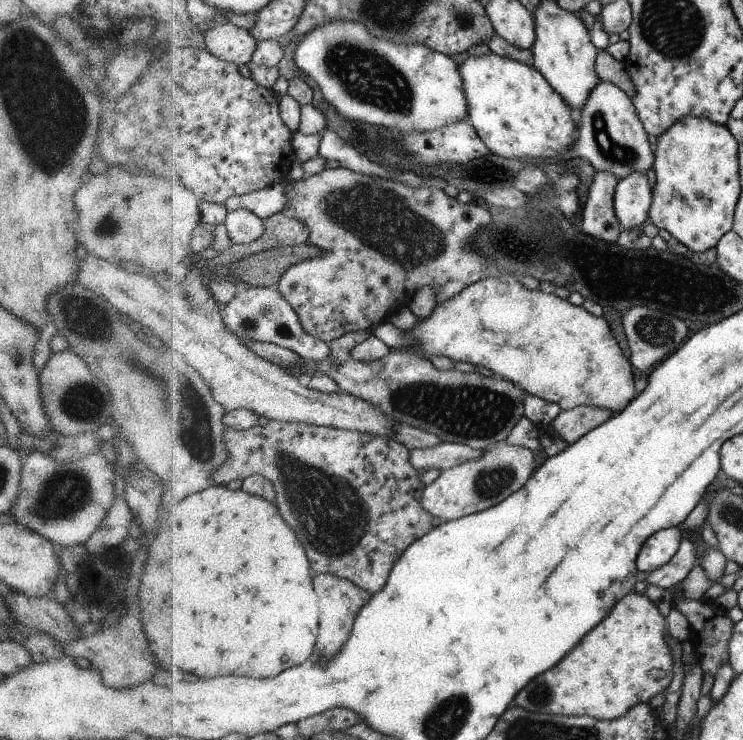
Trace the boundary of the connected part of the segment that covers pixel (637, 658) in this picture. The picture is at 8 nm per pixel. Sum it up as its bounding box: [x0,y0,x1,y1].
[513,592,672,721]

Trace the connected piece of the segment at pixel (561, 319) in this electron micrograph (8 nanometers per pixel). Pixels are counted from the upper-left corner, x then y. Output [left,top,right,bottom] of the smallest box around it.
[408,273,638,412]

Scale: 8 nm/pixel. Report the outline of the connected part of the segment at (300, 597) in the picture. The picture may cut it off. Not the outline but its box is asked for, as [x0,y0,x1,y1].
[137,485,320,679]

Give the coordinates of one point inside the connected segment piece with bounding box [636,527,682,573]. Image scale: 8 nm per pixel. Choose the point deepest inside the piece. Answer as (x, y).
(660, 550)

